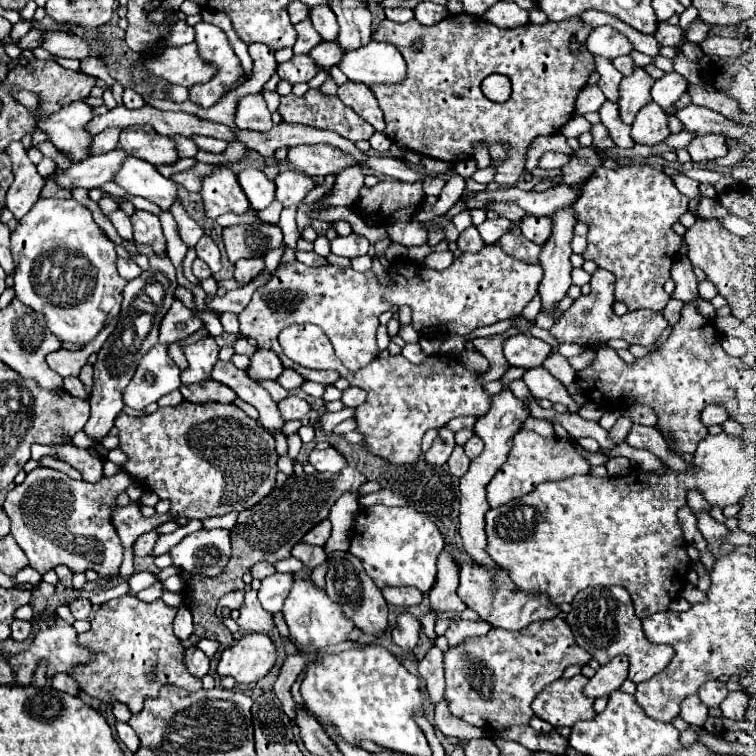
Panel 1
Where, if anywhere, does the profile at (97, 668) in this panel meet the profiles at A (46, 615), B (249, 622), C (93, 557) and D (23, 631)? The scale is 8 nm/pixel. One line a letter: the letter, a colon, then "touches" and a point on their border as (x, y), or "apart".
A: touches (86, 646)
B: apart
C: apart
D: apart

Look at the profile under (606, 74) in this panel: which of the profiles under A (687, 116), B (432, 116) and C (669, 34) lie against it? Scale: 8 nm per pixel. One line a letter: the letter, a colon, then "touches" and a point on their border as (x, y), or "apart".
A: apart
B: touches (594, 62)
C: apart

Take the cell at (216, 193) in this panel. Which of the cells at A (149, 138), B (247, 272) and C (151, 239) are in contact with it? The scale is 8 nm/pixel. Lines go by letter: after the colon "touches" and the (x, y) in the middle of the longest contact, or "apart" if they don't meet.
A: apart
B: apart
C: apart

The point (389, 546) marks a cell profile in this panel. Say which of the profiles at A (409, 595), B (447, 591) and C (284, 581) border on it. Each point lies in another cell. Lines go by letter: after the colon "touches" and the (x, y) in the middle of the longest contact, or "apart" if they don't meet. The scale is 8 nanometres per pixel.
A: touches (406, 586)
B: touches (435, 572)
C: apart

